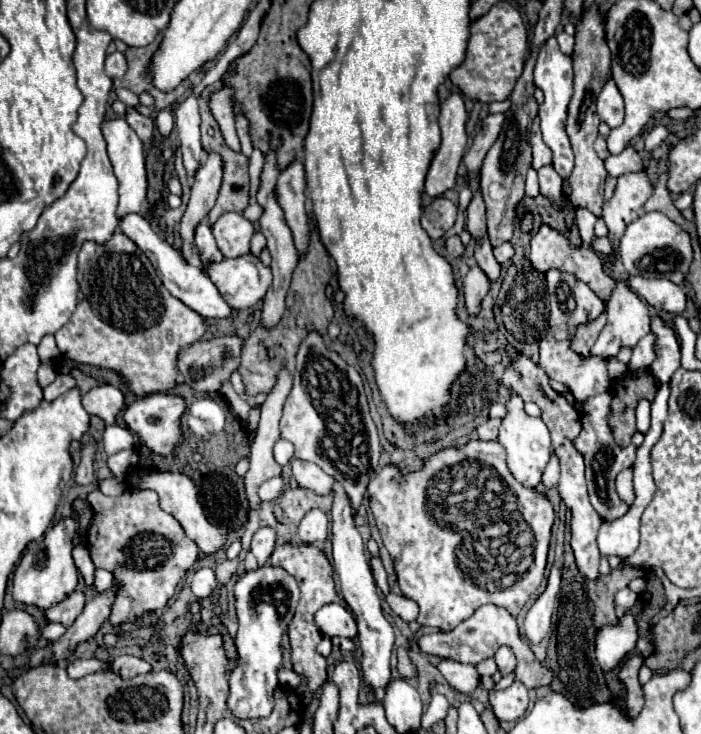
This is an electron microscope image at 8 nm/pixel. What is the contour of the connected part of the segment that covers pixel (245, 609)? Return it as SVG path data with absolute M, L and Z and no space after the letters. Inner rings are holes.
M270 564L242 574L234 584L238 634L238 660L228 680L228 708L236 718L264 718L274 708L274 690L278 688L278 668L282 664L282 636L294 616L300 590L296 580L282 568Z

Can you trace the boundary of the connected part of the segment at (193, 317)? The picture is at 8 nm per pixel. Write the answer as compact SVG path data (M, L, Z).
M120 230L104 246L94 242L82 246L78 282L78 308L56 332L60 352L74 362L116 370L136 396L172 390L178 350L198 342L208 328L202 316L164 288L146 254Z

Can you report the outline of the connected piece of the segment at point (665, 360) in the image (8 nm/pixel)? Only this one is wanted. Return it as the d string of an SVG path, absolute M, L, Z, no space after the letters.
M652 318L652 332L656 334L656 360L650 366L658 384L666 384L672 374L680 368L680 346L674 336L674 330L660 318Z

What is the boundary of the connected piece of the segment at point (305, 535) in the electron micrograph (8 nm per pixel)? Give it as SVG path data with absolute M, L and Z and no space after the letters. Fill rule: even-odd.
M310 510L300 522L298 538L302 544L324 544L328 538L328 516L320 510Z

